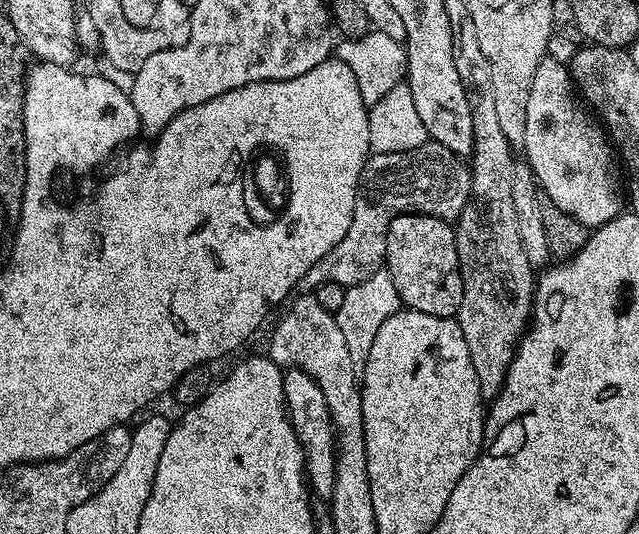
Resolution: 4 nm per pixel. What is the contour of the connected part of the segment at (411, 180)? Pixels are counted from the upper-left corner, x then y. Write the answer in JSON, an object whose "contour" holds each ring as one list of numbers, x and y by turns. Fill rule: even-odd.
{"contour":[[428,141,419,148,408,152,372,154,359,178,359,192,353,205,353,221,349,221,349,233,333,245,333,249,301,281,304,288,314,289,322,283,336,283,351,288,365,281,370,275,377,274,384,266,387,257,387,230,389,225,402,215,432,215,448,221,458,220,464,205,471,199,471,168,462,155,454,155,448,147]]}

